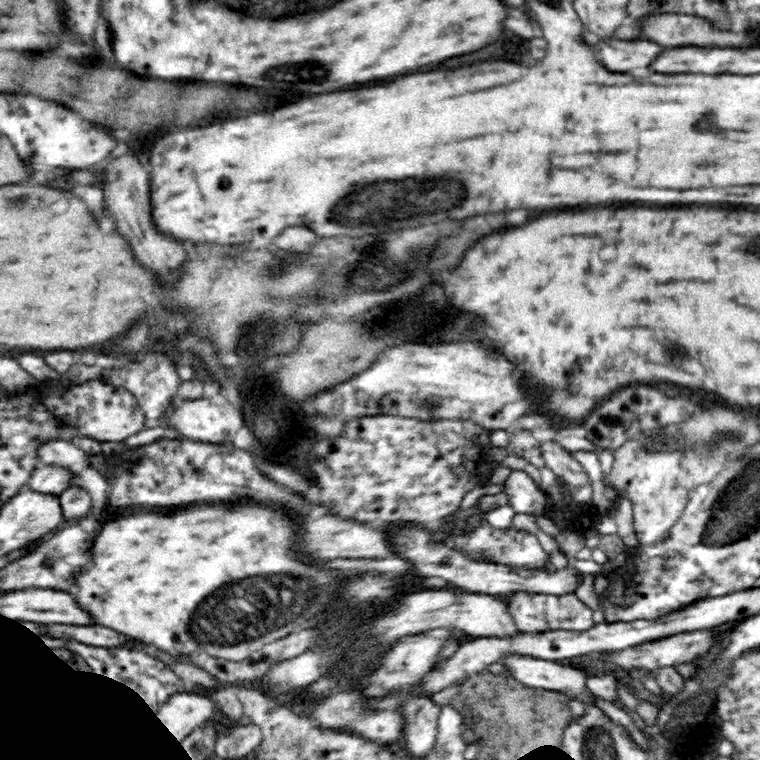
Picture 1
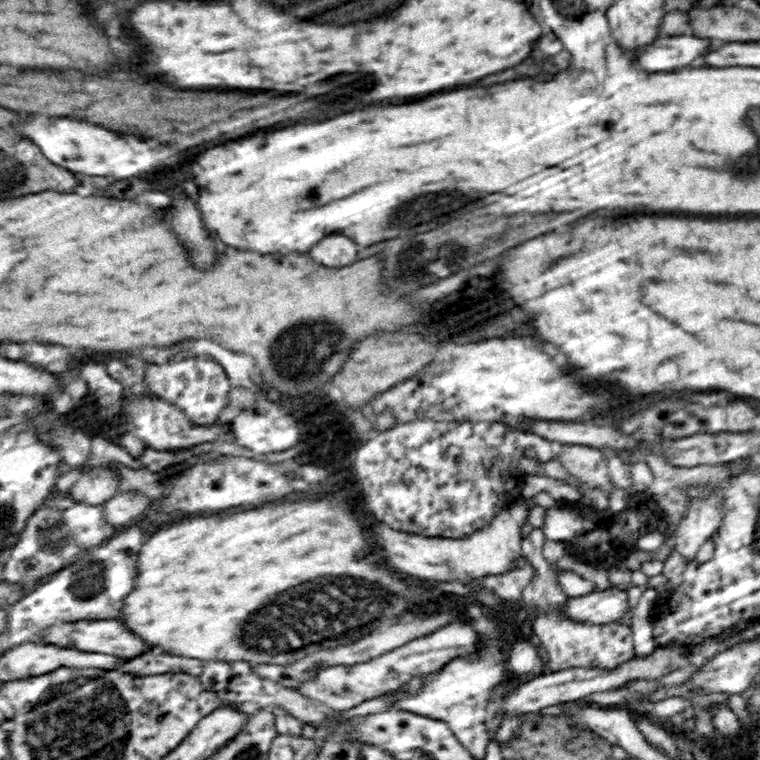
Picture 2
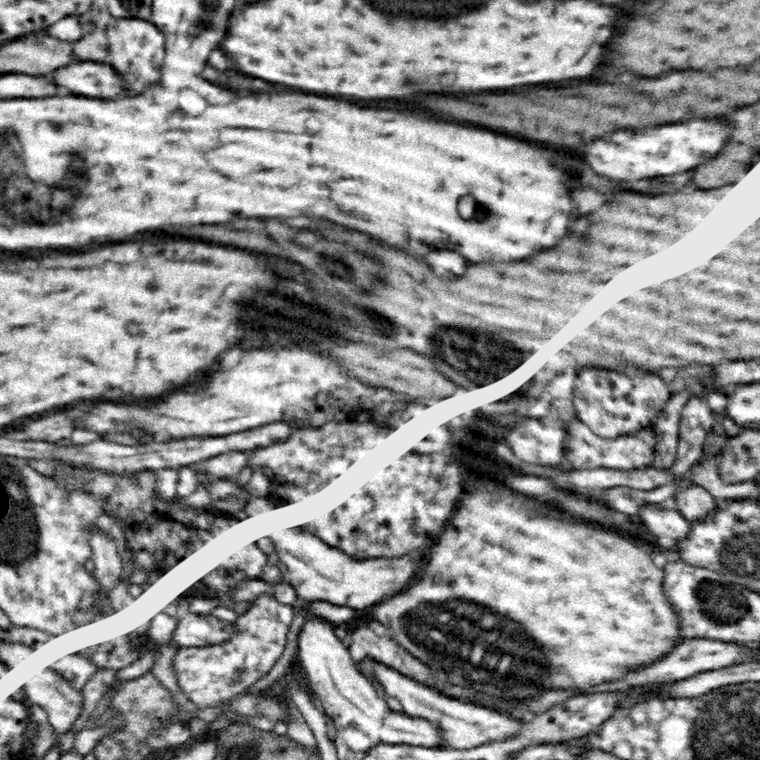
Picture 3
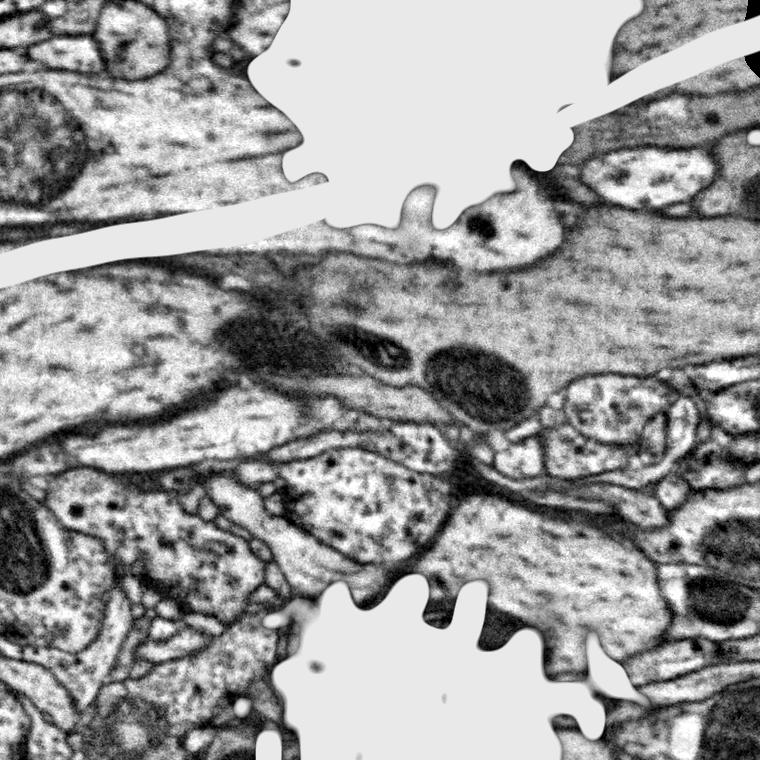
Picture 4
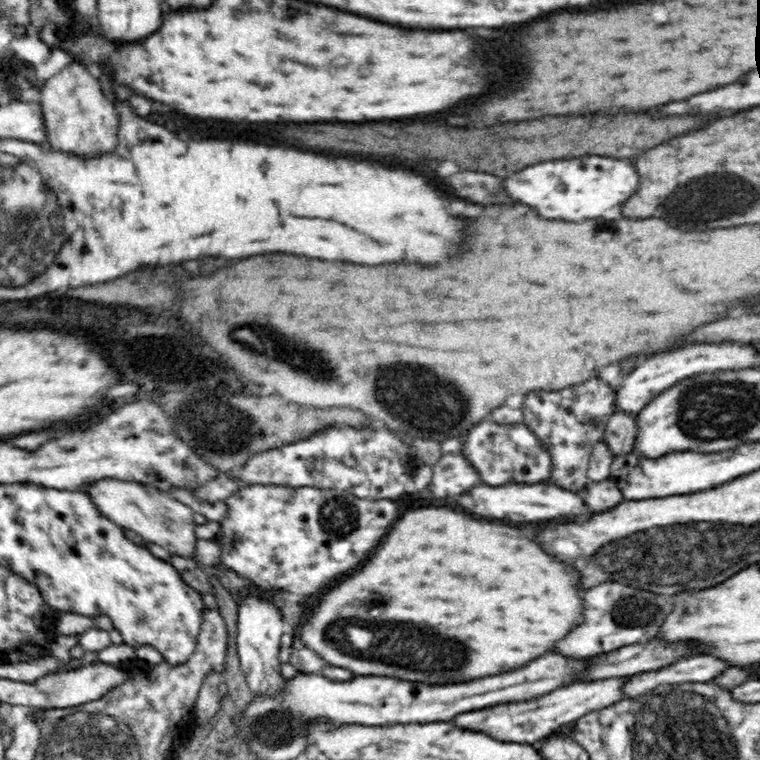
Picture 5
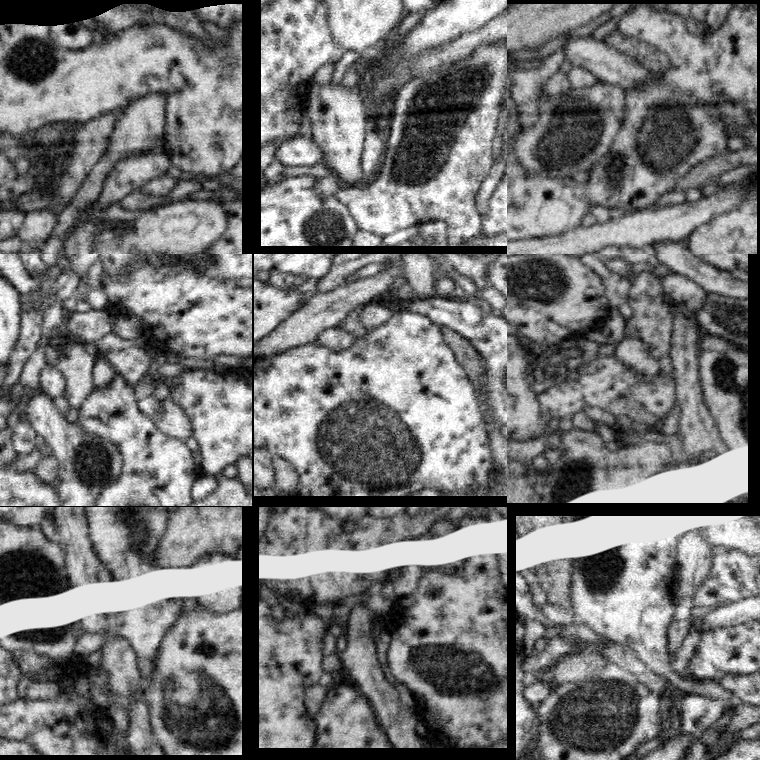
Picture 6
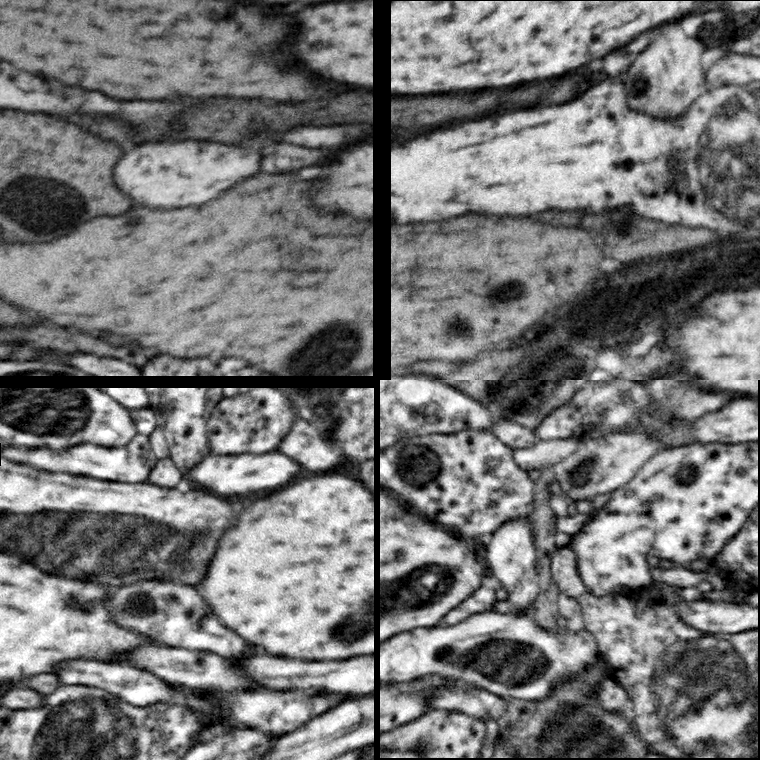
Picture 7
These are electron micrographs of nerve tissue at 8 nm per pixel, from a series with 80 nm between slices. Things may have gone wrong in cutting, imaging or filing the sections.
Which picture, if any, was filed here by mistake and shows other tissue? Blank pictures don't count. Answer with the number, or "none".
6

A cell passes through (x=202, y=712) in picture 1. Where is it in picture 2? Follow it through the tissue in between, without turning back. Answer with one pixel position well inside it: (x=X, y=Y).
(x=218, y=728)

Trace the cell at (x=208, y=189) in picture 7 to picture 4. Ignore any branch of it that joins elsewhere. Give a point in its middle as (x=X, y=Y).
(x=644, y=179)

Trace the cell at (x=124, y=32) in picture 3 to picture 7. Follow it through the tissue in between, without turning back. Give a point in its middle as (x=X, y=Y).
(x=664, y=78)

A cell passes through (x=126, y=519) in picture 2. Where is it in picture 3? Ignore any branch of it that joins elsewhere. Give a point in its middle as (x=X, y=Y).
(x=663, y=520)

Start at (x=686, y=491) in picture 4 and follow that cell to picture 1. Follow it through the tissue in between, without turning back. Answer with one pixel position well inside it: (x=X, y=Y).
(x=51, y=481)

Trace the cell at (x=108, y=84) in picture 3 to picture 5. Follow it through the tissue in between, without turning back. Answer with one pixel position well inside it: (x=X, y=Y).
(x=20, y=121)

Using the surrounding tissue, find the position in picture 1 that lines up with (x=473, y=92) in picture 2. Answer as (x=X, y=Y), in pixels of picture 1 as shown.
(x=448, y=69)

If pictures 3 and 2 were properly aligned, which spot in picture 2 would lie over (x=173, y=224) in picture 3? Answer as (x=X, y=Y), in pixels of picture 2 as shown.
(x=612, y=202)

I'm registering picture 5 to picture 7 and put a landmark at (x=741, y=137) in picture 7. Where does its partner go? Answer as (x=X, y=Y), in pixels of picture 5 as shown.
(x=15, y=196)

